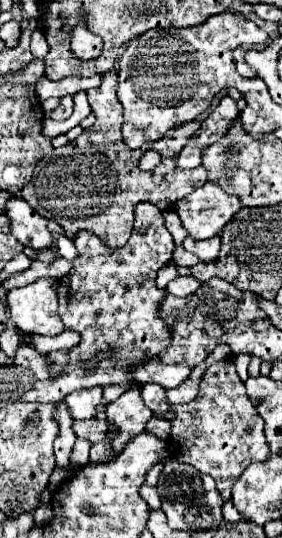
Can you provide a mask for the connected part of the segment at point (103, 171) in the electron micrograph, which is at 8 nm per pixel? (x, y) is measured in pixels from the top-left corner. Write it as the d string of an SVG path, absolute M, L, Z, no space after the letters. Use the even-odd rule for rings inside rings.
M110 70L102 76L102 84L98 88L86 92L92 114L96 116L94 126L82 132L76 142L70 142L64 148L54 148L54 152L42 156L34 168L32 180L22 190L22 198L44 218L58 222L64 228L66 238L74 240L80 230L88 230L112 250L128 242L134 224L134 208L140 202L152 202L160 210L168 210L182 200L182 196L206 184L206 170L202 166L182 170L174 164L176 156L186 146L188 138L198 132L202 122L194 120L178 130L170 130L170 134L166 134L162 142L156 142L156 146L146 144L140 150L130 150L123 141L123 107L116 98L116 82L118 74L116 70ZM148 150L159 152L162 160L154 170L144 172L138 168L138 160Z

